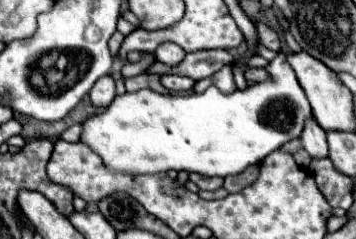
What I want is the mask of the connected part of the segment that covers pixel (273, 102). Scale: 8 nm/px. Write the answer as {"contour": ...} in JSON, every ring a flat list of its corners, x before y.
{"contour":[[278,52,266,70,274,76,230,94,222,94,214,86,200,94,126,92,116,96,102,114,90,116,82,124,82,142,98,152,110,170,118,172,156,174,184,170,204,178,240,174,248,166,260,164,282,144,300,138,304,122,312,118,306,94,286,62,286,54]]}

